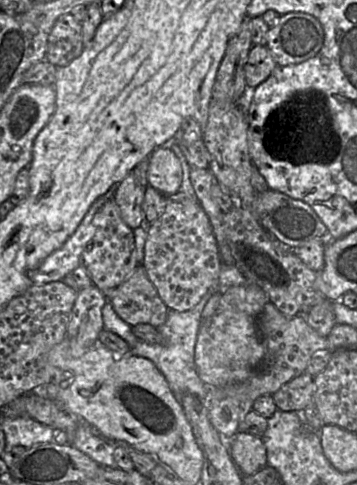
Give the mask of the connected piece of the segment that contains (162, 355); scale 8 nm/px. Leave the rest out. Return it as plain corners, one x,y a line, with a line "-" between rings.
222,263
219,274
218,285
215,290
207,292
200,302
192,309
185,312
169,310
166,322
157,327
162,337
160,344
149,344
139,340
132,332
132,326
123,321
114,311
112,304
107,300
102,309
104,329
111,331
124,339
131,347
130,354
144,357
154,363
157,369
167,380
169,387
179,400
183,395
190,393
201,400
206,401
210,386
207,386
199,377
195,365
195,346
202,320
202,311
212,295
222,293
230,287
247,285
249,281
244,277
235,264

